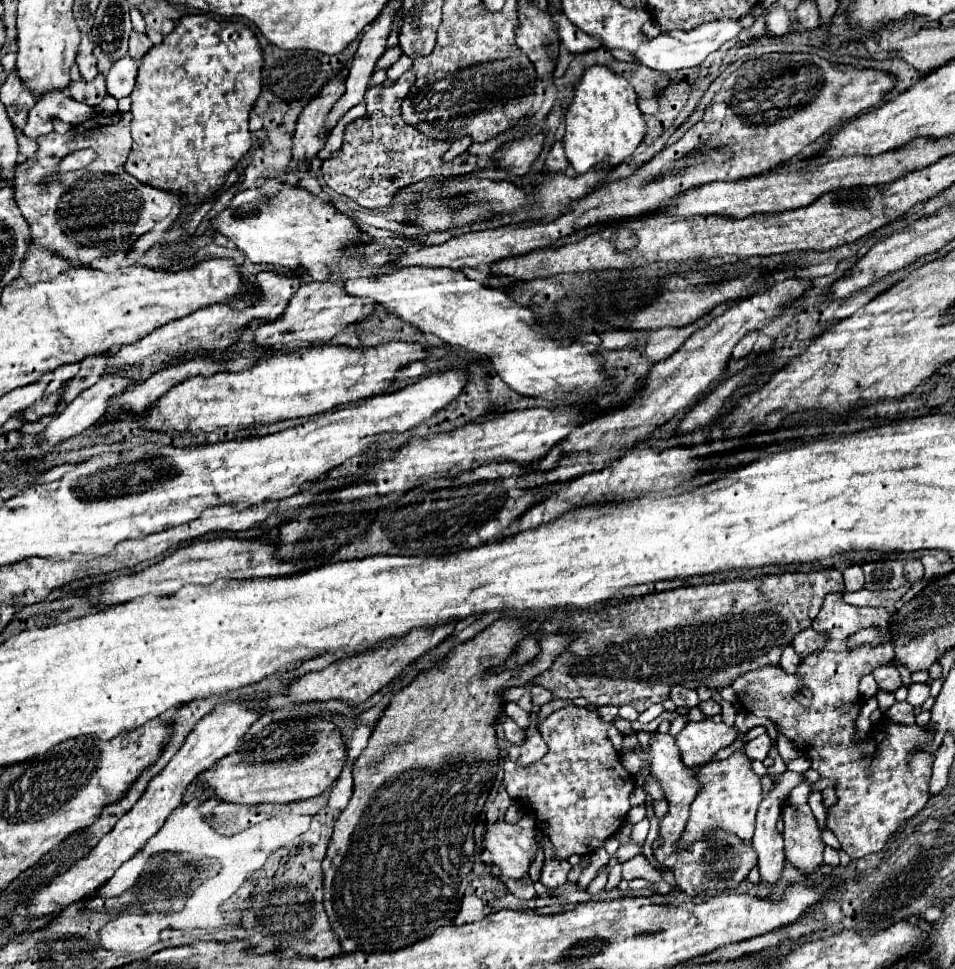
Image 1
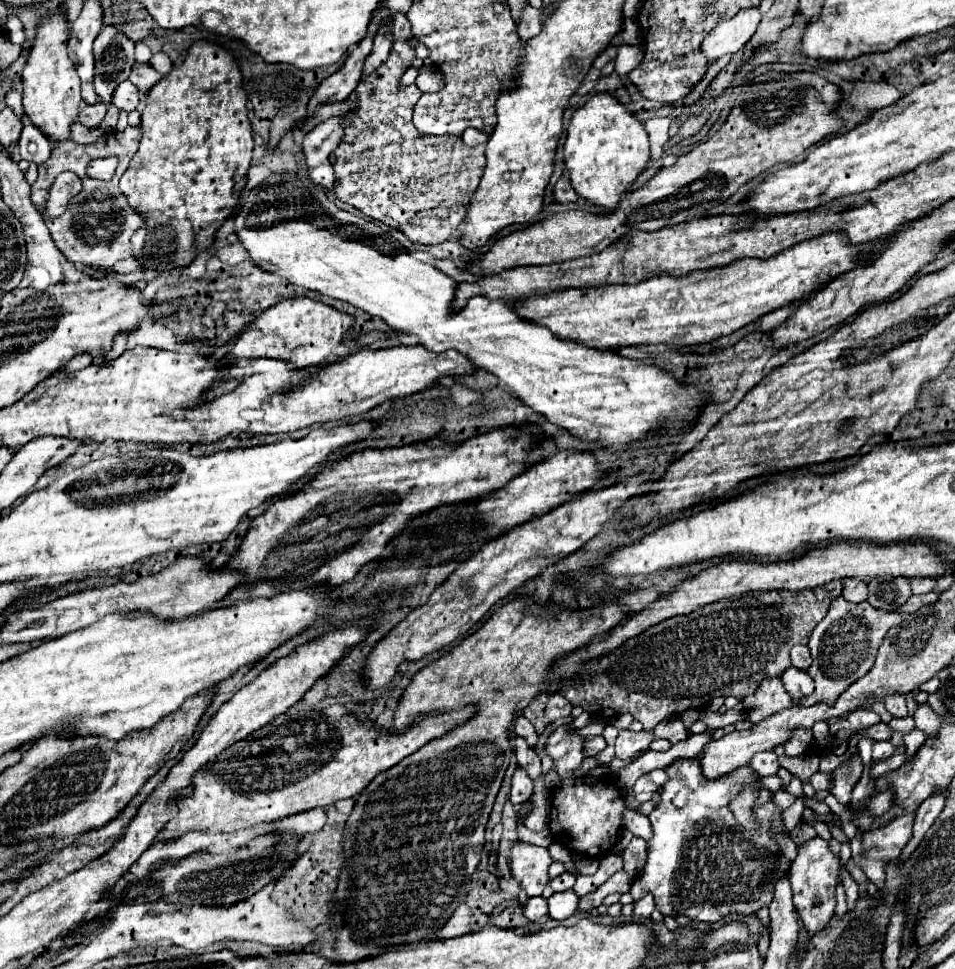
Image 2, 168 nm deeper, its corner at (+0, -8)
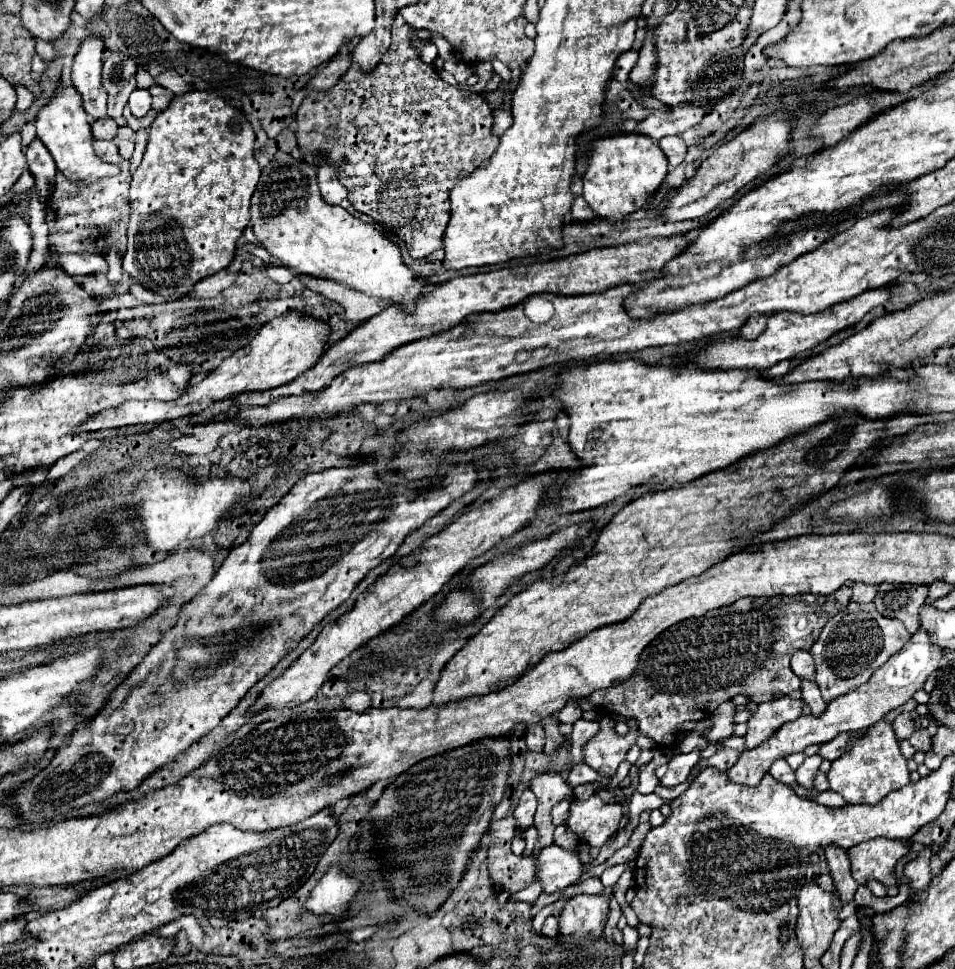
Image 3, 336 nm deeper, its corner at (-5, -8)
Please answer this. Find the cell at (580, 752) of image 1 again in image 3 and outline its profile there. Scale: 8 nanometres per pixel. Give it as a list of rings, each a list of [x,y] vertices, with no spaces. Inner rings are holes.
[[[596,793],[588,801],[572,801],[568,829],[590,847],[602,847],[616,831],[622,819],[622,805],[606,805]]]

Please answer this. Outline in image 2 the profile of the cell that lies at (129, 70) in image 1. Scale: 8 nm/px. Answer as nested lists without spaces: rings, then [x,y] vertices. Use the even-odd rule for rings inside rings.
[[[127,79],[127,81],[123,81],[121,85],[117,85],[111,103],[113,103],[119,111],[129,113],[129,111],[135,111],[135,109],[139,107],[139,101],[141,101],[139,89]]]

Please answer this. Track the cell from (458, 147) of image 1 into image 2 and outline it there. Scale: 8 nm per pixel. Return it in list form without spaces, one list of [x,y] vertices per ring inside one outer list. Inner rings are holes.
[[[467,129],[461,137],[463,137],[463,143],[465,143],[467,147],[475,147],[475,145],[485,143],[485,141],[489,139],[485,133],[481,133],[481,131],[477,131],[477,129]]]

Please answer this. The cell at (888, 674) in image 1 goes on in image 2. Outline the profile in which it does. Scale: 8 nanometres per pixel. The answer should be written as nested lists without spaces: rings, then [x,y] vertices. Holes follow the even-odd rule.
[[[893,693],[885,697],[885,707],[893,717],[907,717],[907,707],[905,707],[905,697],[901,693]]]

